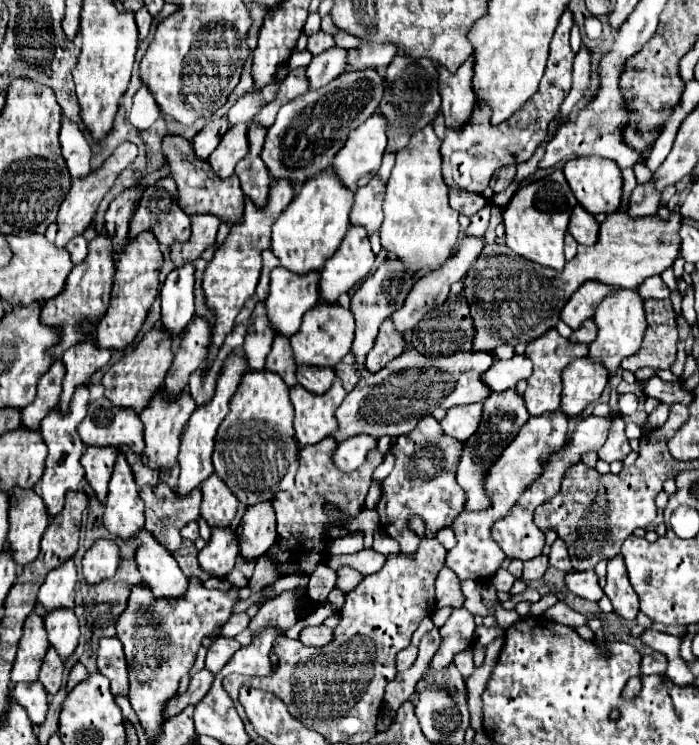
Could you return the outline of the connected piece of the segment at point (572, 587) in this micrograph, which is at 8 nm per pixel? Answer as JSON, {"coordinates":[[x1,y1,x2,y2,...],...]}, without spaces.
{"coordinates":[[594,570,570,572,566,576,566,586,568,586,570,592,574,592,576,596,580,596,584,600,590,600,590,602,600,602,600,598,604,596]]}

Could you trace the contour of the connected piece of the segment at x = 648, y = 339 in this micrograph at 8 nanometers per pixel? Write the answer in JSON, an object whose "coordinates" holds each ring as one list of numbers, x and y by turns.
{"coordinates":[[648,300,644,304,648,328,644,334,644,344,637,352,642,354,642,367,670,369,676,360,676,318,672,302,666,300]]}

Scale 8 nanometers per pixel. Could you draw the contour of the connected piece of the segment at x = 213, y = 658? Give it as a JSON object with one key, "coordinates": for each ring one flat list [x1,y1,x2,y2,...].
{"coordinates":[[230,638,230,640,214,640,208,648,208,654,206,654,206,662,204,662,204,668,210,670,212,674,216,674,220,668,226,666,226,662,232,658,232,654,240,648,240,644,236,642,236,638]]}

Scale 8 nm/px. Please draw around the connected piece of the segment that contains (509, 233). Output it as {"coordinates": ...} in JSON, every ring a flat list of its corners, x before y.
{"coordinates":[[562,170,554,172,554,180,552,184,556,188,560,188,564,194,550,194,548,188,544,186,544,182,532,182,524,188,520,188,514,198,510,200,510,204,506,206,502,220,504,220,504,228,506,228,506,246,510,250,514,250,516,254,552,268,552,270,562,270,566,260,564,260,564,236,568,232,568,220,570,220,570,210,578,204]]}

